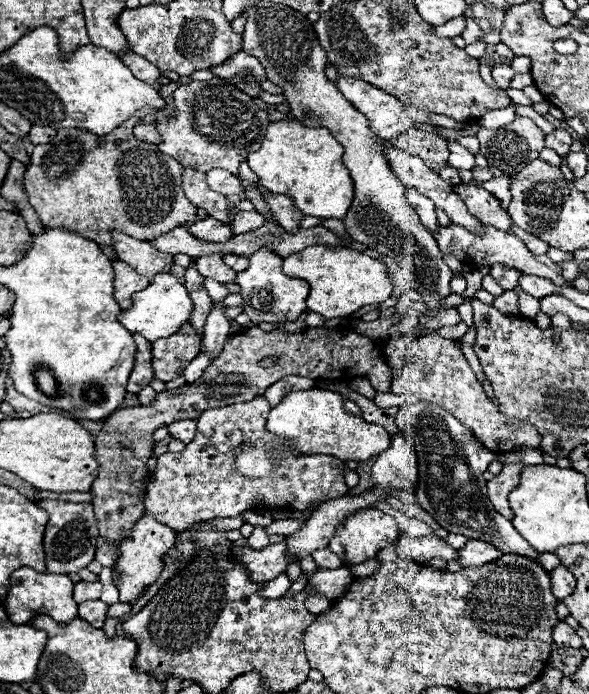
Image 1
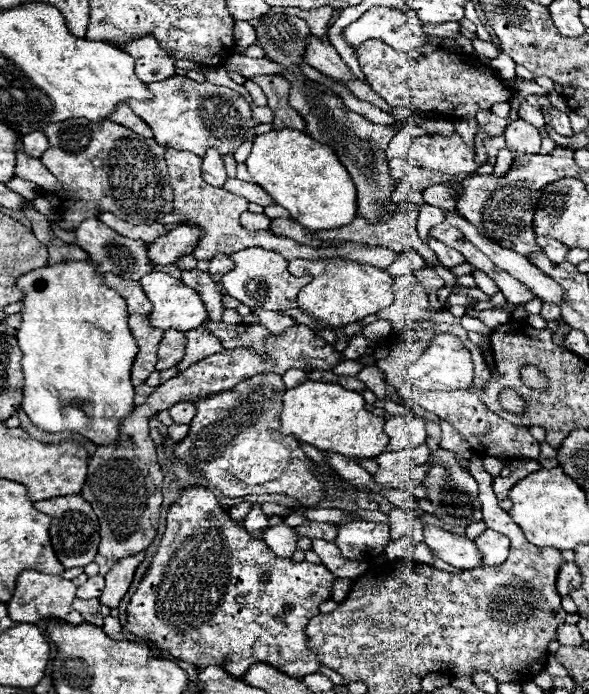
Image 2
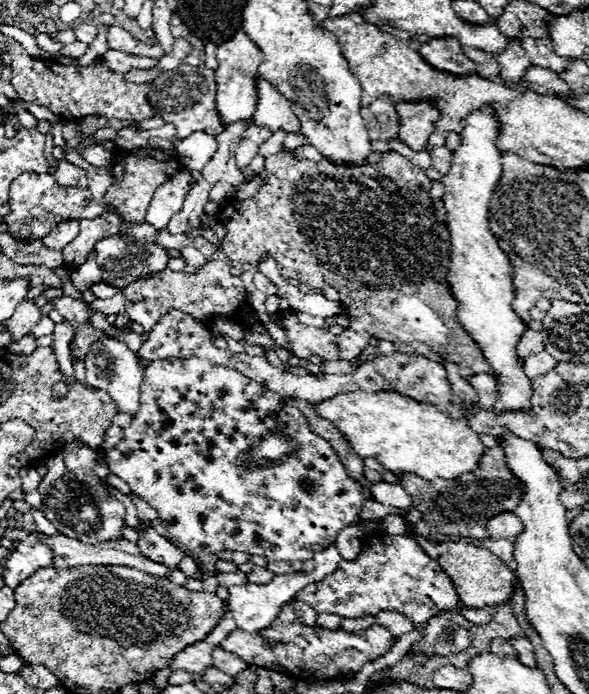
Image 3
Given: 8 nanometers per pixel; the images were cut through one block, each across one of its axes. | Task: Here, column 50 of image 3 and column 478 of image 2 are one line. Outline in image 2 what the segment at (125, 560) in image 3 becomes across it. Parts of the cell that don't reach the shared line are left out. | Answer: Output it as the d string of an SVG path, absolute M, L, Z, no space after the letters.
M488 528L474 542L482 554L482 566L500 566L508 558L510 542L500 532Z

